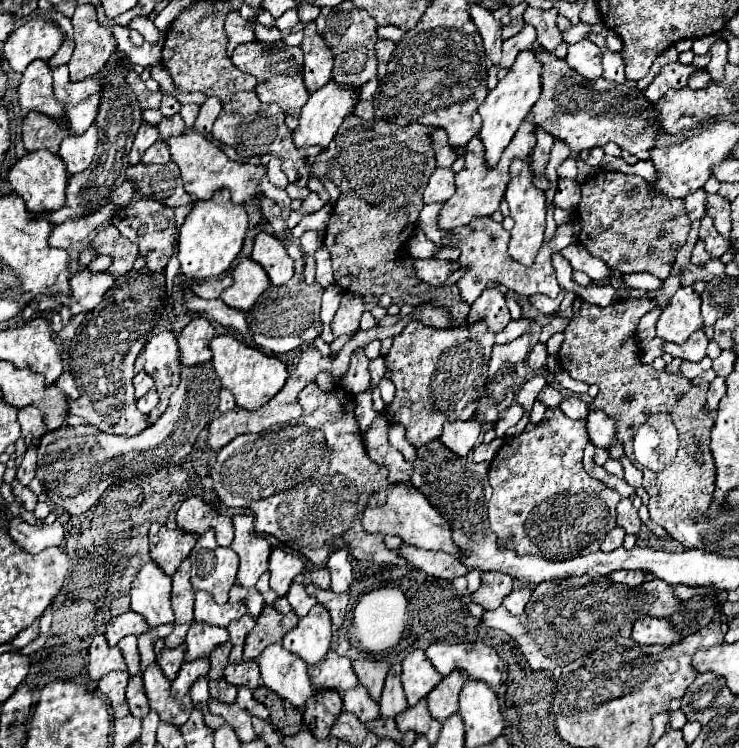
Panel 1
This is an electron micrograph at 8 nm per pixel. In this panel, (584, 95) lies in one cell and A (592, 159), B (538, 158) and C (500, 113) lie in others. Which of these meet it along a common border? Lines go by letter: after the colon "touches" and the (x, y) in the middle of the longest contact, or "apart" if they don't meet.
A: touches (590, 148)
B: touches (547, 132)
C: touches (541, 90)

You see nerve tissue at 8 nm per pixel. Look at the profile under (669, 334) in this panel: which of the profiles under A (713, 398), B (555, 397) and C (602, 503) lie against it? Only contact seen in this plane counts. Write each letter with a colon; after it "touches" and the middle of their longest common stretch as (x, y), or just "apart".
A: apart
B: apart
C: apart

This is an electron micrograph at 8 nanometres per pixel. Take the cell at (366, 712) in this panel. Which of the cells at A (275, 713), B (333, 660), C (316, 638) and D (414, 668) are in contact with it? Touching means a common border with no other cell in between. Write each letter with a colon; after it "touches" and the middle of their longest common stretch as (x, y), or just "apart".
A: apart
B: touches (350, 688)
C: apart
D: apart

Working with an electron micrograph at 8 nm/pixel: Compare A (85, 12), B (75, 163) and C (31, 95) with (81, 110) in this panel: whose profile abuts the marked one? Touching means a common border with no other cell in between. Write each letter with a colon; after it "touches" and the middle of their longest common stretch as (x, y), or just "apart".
A: touches (78, 80)
B: touches (84, 132)
C: touches (54, 93)

